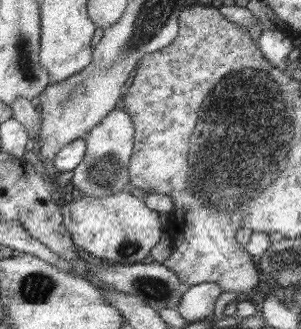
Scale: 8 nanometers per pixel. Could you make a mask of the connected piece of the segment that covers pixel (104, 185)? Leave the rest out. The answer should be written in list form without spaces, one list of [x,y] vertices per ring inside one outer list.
[[[112,110],[97,125],[84,135],[87,149],[83,161],[72,170],[69,181],[88,197],[108,197],[124,189],[128,189],[129,162],[133,153],[135,131],[129,118],[123,110]]]

